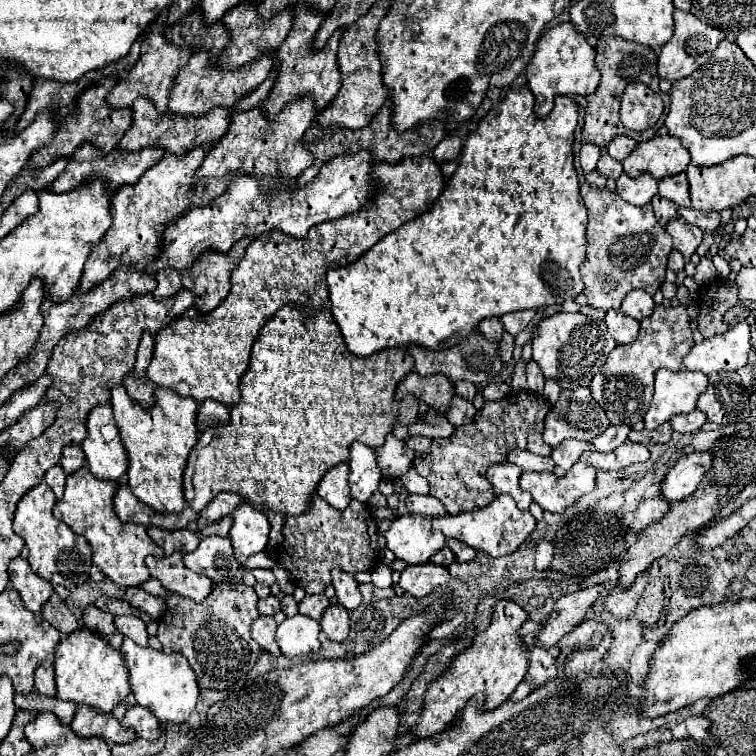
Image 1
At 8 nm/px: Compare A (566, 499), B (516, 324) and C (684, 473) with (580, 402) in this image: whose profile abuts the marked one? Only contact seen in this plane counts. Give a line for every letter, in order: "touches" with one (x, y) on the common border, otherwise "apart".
A: apart
B: apart
C: apart

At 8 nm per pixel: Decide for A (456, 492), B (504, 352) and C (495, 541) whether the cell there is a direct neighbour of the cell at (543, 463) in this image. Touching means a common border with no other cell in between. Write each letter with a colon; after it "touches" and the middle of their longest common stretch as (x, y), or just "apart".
A: touches (513, 450)
B: apart
C: apart

